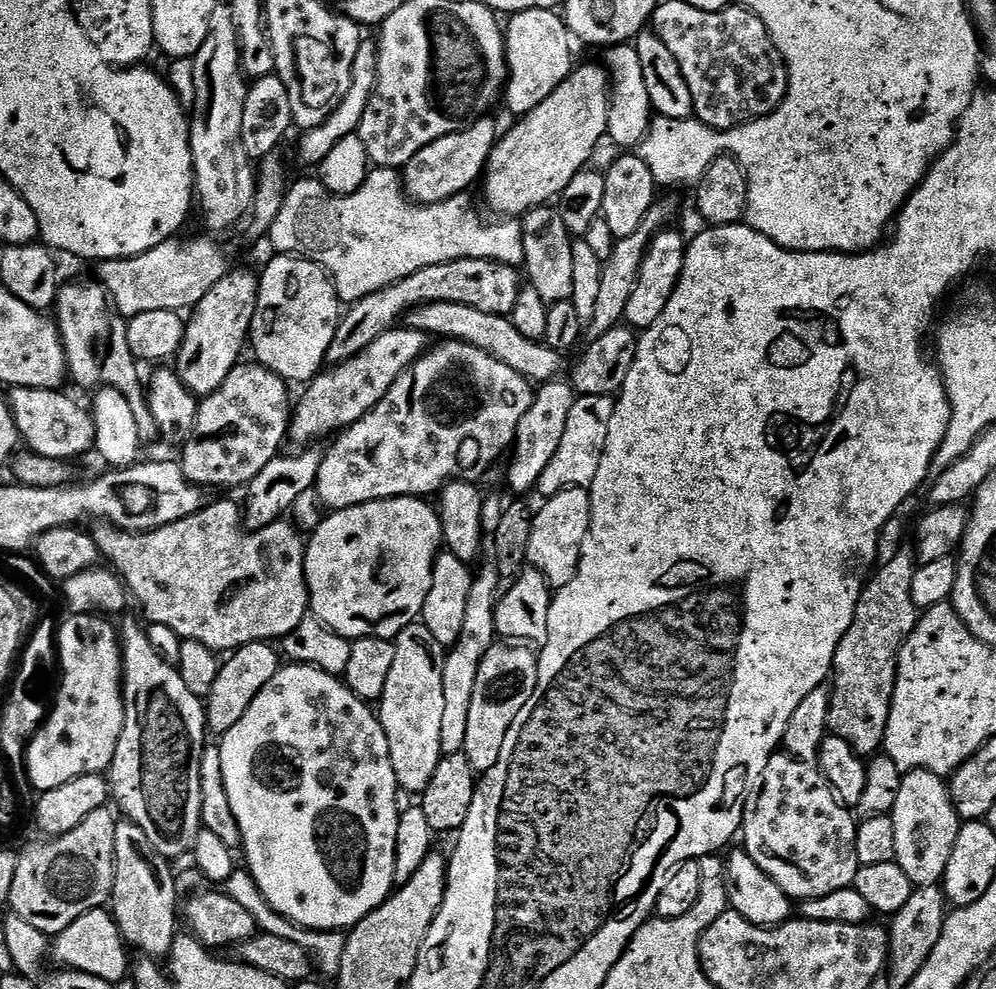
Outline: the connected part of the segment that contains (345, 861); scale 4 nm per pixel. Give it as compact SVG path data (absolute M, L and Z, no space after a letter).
M288 662L277 670L274 678L270 678L270 682L266 682L266 686L262 686L258 698L254 698L254 702L250 702L250 710L246 710L246 714L242 714L241 720L228 732L223 733L222 739L218 744L221 752L222 778L225 782L226 797L229 799L230 810L233 811L234 818L237 820L238 830L240 831L240 843L242 845L242 851L244 850L244 860L248 863L245 864L246 871L252 875L254 882L258 886L258 890L262 890L262 898L266 898L266 902L270 902L272 909L278 914L282 914L282 918L294 922L299 928L310 928L315 932L350 930L355 924L362 922L362 918L366 918L366 914L370 914L375 908L382 906L382 902L387 900L394 891L394 885L396 884L396 839L398 838L398 822L400 821L401 813L401 809L399 807L396 808L398 785L396 783L396 775L394 774L394 766L390 762L390 742L386 742L386 730L382 730L379 715L373 709L371 712L368 708L371 707L365 701L358 699L348 689L347 684L344 683L339 675L326 673L312 664Z

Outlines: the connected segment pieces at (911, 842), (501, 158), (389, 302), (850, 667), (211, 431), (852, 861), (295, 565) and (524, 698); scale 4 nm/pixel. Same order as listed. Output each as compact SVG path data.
M921 768L903 773L898 798L894 801L890 815L894 822L894 850L896 851L894 863L902 866L902 870L906 870L906 878L910 878L910 882L916 888L931 888L939 885L946 874L946 866L950 862L950 854L954 850L954 842L958 838L962 823L956 807L952 804L952 793L945 777Z
M599 63L584 64L573 67L572 73L559 84L530 114L519 117L516 125L508 133L501 135L488 159L488 167L484 170L484 200L504 218L520 218L532 208L539 208L555 201L566 186L570 186L574 174L583 172L589 167L592 155L605 139L608 130L608 102L610 99L610 81L608 73Z
M451 260L438 266L426 266L410 274L410 278L402 278L351 305L341 315L334 342L330 342L327 363L341 364L366 350L374 338L397 327L407 317L408 311L419 304L458 302L462 306L474 306L474 310L482 314L511 317L521 291L521 273L513 265L499 264L497 260Z
M901 550L890 562L879 565L871 573L858 598L854 622L838 642L830 677L829 733L846 742L859 756L871 758L881 751L890 706L896 689L896 667L900 648L912 633L918 619L910 582L918 561L911 551Z
M241 362L230 370L226 382L214 390L214 394L203 397L196 410L196 429L192 437L182 446L182 467L191 484L205 490L211 488L243 489L262 469L270 466L276 456L281 455L283 444L288 440L288 425L294 411L293 397L288 397L289 385L278 374L274 374L259 362Z
M787 754L772 756L768 759L762 783L755 796L750 806L745 807L744 810L742 848L750 854L750 858L754 858L754 862L770 879L778 882L778 886L782 886L787 896L796 902L820 899L835 891L855 885L856 875L861 865L858 862L856 849L858 820L833 794L830 782L820 773L815 763L795 760L793 756Z
M216 500L205 503L202 510L190 514L190 518L182 518L178 522L170 522L161 528L155 528L149 532L126 532L122 528L116 528L112 524L103 522L95 525L96 529L91 529L92 540L98 546L101 557L114 569L117 576L124 581L131 599L140 603L142 611L148 615L146 618L148 624L157 624L158 626L170 626L174 634L178 634L181 640L193 640L202 642L202 646L211 648L217 654L228 654L237 648L247 644L258 644L261 642L276 642L281 638L288 636L299 623L309 615L310 601L308 599L308 580L304 576L304 554L306 551L305 537L300 537L300 532L292 524L287 524L287 519L281 518L275 520L273 524L253 528L245 528L242 519L242 508L239 503L232 500Z
M497 642L490 650L486 650L486 658L482 658L482 666L478 666L478 682L474 682L474 702L470 702L470 719L466 722L464 753L473 772L489 772L494 762L498 762L498 754L502 754L502 742L506 742L506 734L510 726L514 726L514 718L522 714L522 706L530 702L530 694L534 694L534 686L538 686L539 661L539 655L520 642Z

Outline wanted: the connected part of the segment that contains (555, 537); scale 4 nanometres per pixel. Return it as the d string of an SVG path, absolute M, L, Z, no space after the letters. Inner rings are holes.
M583 487L567 488L556 496L547 497L543 501L540 512L533 515L533 529L530 530L530 542L527 563L537 568L553 589L566 586L570 578L574 578L576 567L580 561L582 542L590 530L590 498Z

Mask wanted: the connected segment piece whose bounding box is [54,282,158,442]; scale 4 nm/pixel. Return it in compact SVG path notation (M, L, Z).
M99 282L92 284L68 284L65 283L60 289L60 295L56 298L54 305L55 323L60 330L60 337L64 340L64 353L68 359L68 374L71 383L81 384L84 388L99 389L101 386L108 388L117 388L130 402L130 410L134 410L134 418L138 422L138 438L142 442L156 440L158 433L154 414L150 414L150 406L146 395L145 385L140 384L140 372L136 355L130 350L128 341L128 326L125 317L116 311L111 298L108 297L108 291L102 287Z

